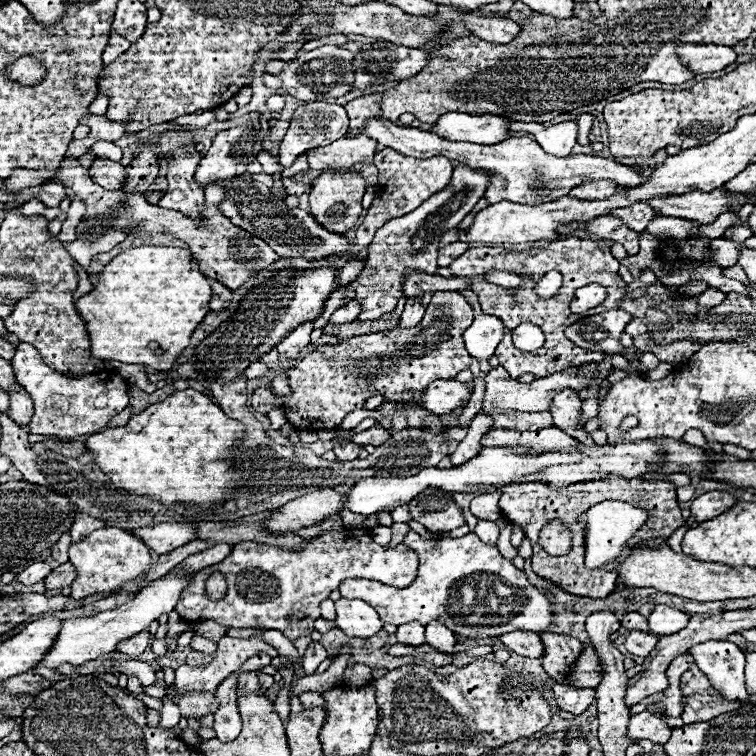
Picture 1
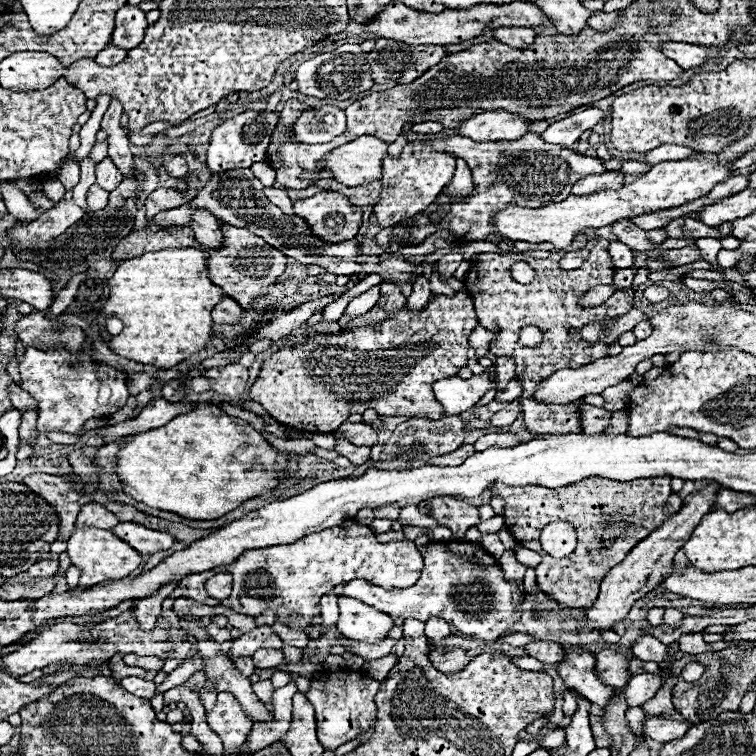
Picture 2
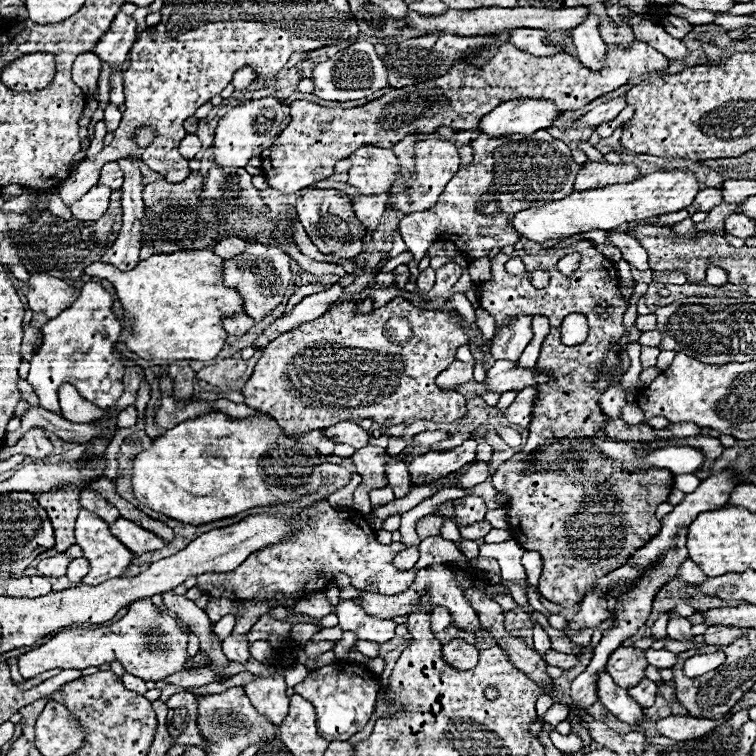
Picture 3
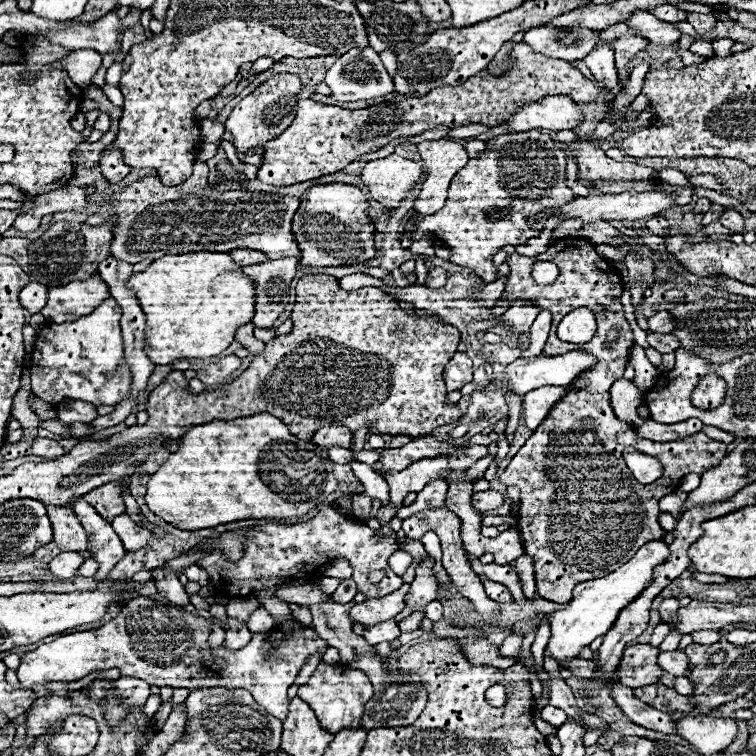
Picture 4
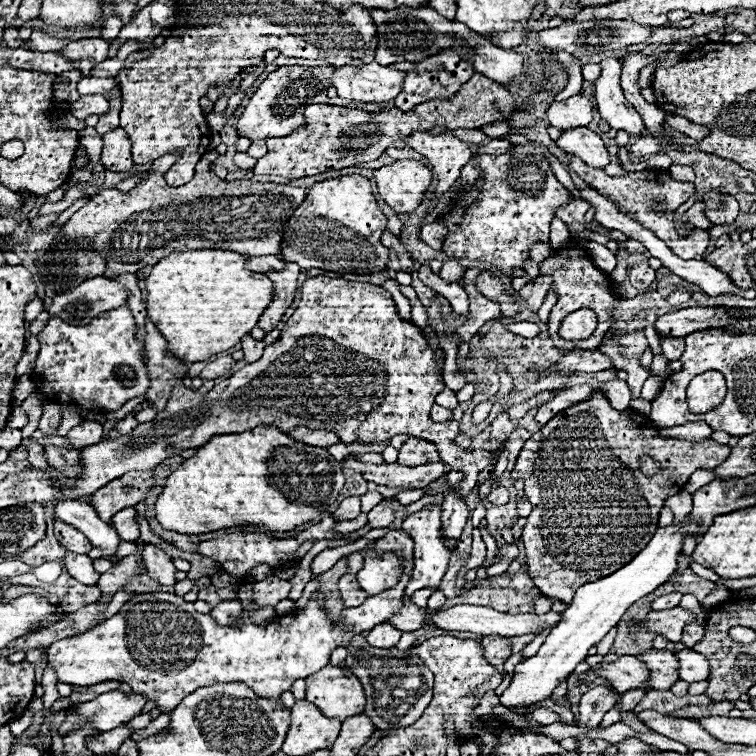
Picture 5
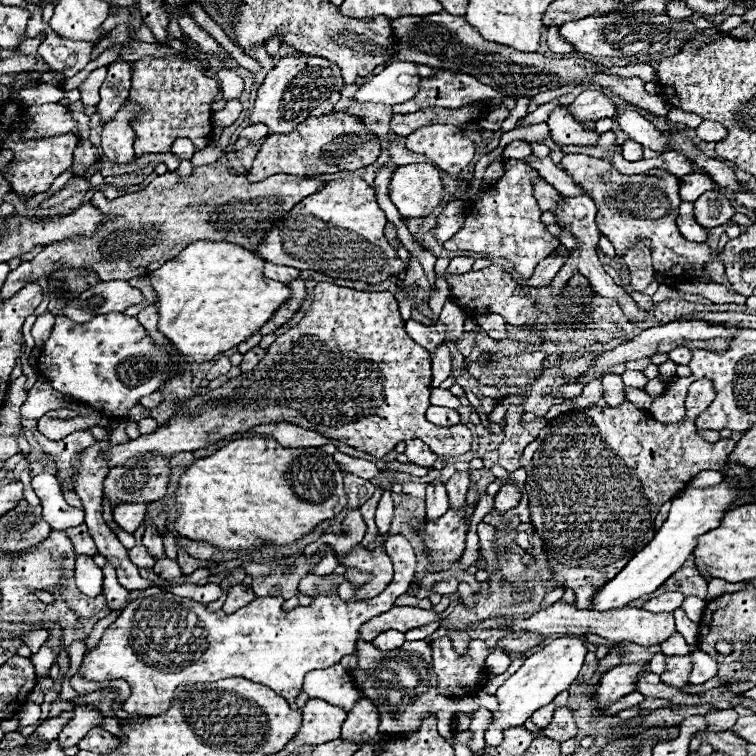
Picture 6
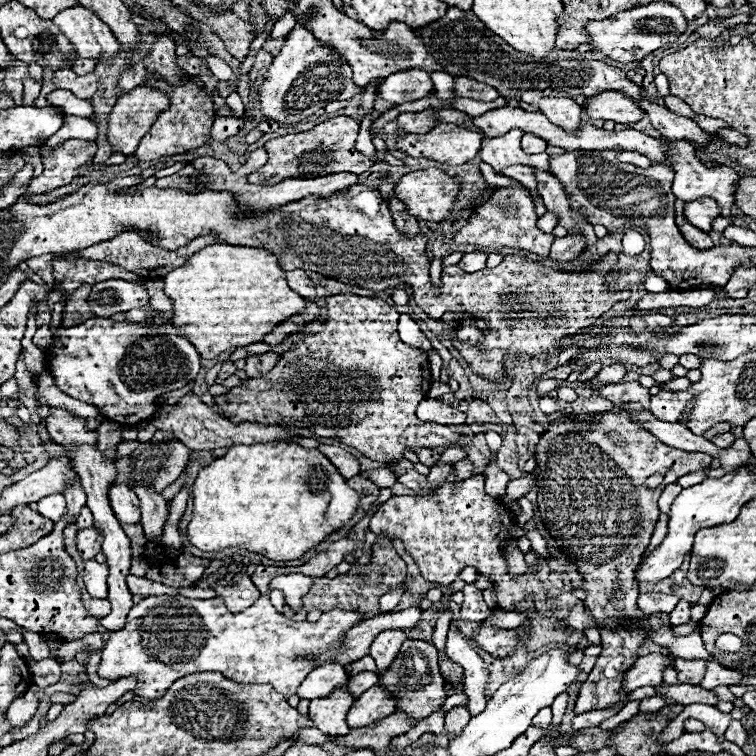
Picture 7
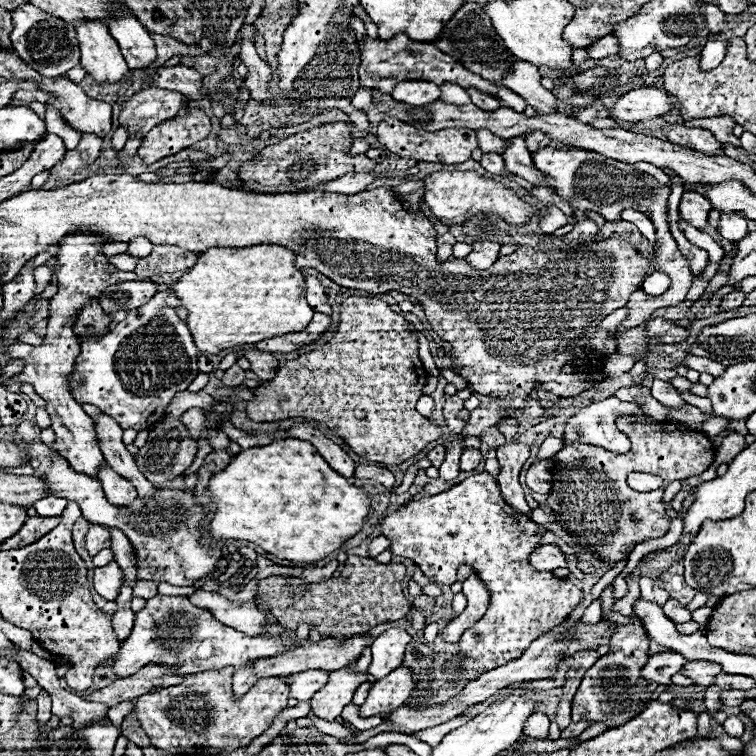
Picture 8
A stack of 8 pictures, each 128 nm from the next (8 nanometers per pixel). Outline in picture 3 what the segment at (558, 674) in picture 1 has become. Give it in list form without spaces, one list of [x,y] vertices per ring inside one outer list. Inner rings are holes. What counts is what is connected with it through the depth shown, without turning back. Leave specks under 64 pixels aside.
[[[606,672],[598,674],[596,680],[598,700],[604,704],[608,712],[612,712],[618,720],[628,724],[640,724],[644,720],[644,708],[640,708],[630,696],[626,688],[620,688],[612,682],[612,678]]]

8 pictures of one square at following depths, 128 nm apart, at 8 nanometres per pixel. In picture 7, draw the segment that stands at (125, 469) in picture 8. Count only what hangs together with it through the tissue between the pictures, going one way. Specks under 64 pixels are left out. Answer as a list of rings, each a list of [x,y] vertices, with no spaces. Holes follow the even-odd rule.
[[[134,486],[134,492],[140,498],[142,506],[142,526],[144,526],[144,536],[150,540],[158,540],[162,536],[162,526],[168,516],[168,506],[166,500],[160,496],[160,492],[146,488],[146,486]]]

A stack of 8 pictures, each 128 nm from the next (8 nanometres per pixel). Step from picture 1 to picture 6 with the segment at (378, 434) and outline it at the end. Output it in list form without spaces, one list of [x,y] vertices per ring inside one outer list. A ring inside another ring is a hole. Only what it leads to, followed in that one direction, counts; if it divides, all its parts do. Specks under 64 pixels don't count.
[[[278,422],[278,424],[264,424],[264,426],[256,426],[254,430],[248,430],[248,432],[242,432],[242,434],[236,434],[232,438],[242,438],[244,434],[270,434],[274,436],[282,446],[288,446],[288,448],[308,448],[308,446],[324,446],[324,444],[330,444],[334,440],[318,434],[318,432],[312,432],[312,430],[306,430],[302,426],[296,426],[296,424],[290,424],[290,422]]]

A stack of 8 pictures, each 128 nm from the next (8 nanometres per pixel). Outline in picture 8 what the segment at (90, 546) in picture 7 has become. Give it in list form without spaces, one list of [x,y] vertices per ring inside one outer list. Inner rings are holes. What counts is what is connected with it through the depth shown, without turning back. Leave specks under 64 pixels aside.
[[[90,526],[86,532],[86,550],[90,556],[98,554],[102,548],[110,548],[110,532],[104,526]]]

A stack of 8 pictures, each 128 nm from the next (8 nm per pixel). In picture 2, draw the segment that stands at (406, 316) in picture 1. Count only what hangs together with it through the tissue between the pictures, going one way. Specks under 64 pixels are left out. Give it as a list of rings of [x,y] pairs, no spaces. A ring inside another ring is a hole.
[[[420,276],[418,282],[414,282],[414,286],[412,286],[412,294],[408,296],[406,308],[408,308],[412,314],[420,314],[420,310],[424,310],[426,302],[430,300],[430,296],[432,296],[432,292],[430,292],[428,278],[426,278],[426,276]]]

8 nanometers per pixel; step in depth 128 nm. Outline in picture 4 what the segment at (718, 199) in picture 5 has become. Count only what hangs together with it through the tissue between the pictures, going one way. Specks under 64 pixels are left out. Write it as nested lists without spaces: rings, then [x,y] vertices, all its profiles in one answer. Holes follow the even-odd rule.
[[[724,208],[724,212],[720,214],[720,222],[724,228],[728,228],[734,234],[744,234],[744,218],[740,212],[736,212],[734,208]]]

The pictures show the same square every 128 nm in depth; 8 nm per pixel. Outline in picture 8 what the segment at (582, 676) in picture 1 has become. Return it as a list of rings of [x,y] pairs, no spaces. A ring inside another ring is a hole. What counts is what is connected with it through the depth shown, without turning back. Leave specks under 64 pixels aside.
[[[696,660],[696,662],[688,662],[686,666],[682,666],[682,674],[692,678],[694,684],[698,686],[712,686],[712,678],[716,678],[716,674],[720,674],[722,666],[714,664],[714,662],[704,662],[704,660]]]

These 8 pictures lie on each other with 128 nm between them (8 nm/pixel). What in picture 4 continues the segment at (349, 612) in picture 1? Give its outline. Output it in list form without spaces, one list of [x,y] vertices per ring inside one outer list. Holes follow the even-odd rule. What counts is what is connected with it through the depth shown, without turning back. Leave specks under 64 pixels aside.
[[[388,620],[388,622],[380,622],[380,624],[374,624],[374,626],[366,626],[364,628],[364,638],[368,640],[368,644],[376,646],[380,642],[392,642],[400,636],[400,628],[394,620]]]

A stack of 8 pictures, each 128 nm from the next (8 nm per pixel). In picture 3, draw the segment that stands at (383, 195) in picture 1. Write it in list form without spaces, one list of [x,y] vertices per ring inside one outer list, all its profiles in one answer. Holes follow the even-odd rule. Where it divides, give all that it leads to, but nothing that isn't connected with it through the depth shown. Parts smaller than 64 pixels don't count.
[[[420,140],[416,142],[414,148],[414,172],[410,178],[406,178],[404,188],[410,190],[400,190],[400,192],[390,192],[390,202],[386,204],[388,208],[392,208],[394,212],[402,212],[402,214],[412,214],[416,210],[428,210],[438,202],[438,196],[442,194],[444,186],[450,182],[450,178],[458,172],[460,168],[460,156],[458,156],[458,148],[448,142],[448,140]]]

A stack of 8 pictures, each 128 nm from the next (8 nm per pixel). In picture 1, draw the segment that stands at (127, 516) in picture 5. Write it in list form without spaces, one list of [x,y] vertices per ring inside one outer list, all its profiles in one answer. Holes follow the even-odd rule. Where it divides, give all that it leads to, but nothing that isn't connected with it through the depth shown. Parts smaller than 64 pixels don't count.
[[[166,522],[158,526],[146,526],[146,528],[136,528],[132,530],[138,538],[144,538],[144,544],[158,552],[166,554],[172,552],[192,540],[196,540],[196,524],[192,522]]]

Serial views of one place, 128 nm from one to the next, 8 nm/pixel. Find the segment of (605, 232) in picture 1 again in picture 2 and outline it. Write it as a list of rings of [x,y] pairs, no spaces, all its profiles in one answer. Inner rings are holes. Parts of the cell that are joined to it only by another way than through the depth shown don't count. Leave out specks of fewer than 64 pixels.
[[[628,220],[614,222],[614,224],[610,224],[610,228],[612,228],[614,236],[616,236],[620,242],[628,244],[634,252],[650,252],[652,248],[656,248],[656,246],[652,246],[652,244],[648,242],[644,230],[640,230],[638,226],[634,226],[634,224],[628,222]]]

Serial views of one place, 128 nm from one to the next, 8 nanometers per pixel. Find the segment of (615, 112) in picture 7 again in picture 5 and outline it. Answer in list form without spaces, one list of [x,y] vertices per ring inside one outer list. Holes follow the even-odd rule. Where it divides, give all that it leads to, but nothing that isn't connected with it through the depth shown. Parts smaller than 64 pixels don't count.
[[[576,94],[562,102],[552,102],[546,108],[542,120],[558,130],[588,126],[592,120],[592,100],[588,100],[582,94]]]

